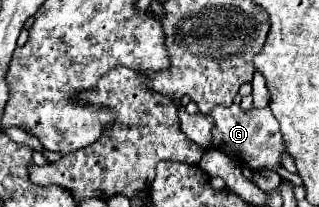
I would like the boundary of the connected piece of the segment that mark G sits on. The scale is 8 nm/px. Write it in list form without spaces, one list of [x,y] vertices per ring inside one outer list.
[[[232,103],[230,107],[218,105],[208,115],[214,117],[212,141],[210,141],[212,149],[226,153],[230,159],[236,159],[240,165],[248,165],[248,169],[252,171],[260,171],[262,167],[278,171],[278,167],[282,167],[282,155],[288,151],[282,133],[278,129],[278,121],[272,115],[270,107],[252,107],[244,111],[240,105]]]

